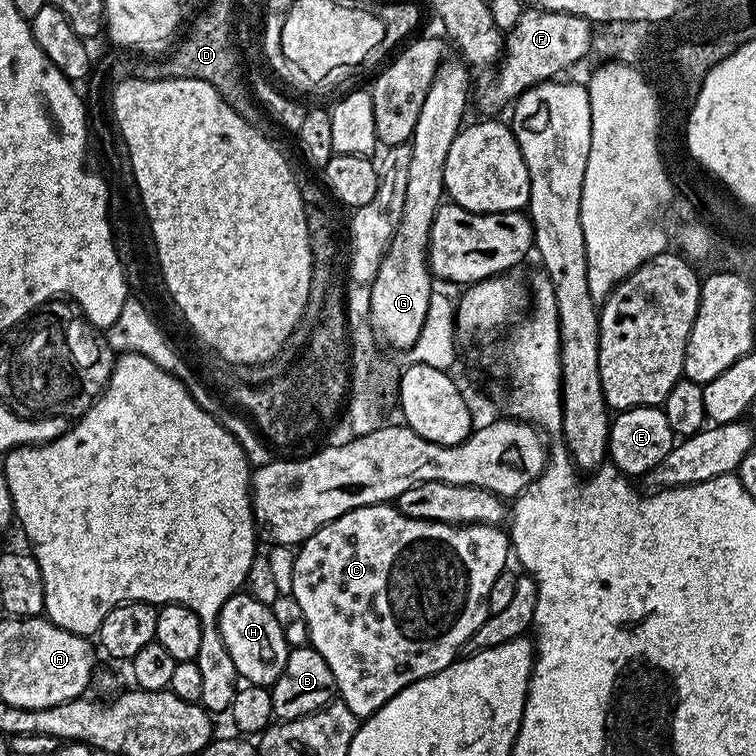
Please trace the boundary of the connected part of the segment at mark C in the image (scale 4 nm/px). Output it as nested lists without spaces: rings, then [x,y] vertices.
[[[391,503],[367,504],[361,508],[351,508],[346,514],[334,518],[334,522],[322,525],[295,549],[293,590],[290,596],[292,600],[296,599],[296,604],[300,607],[299,615],[308,627],[311,647],[316,648],[322,658],[326,658],[326,666],[330,666],[334,674],[339,699],[355,716],[367,718],[374,715],[383,704],[390,702],[394,694],[422,678],[438,674],[443,668],[449,668],[453,660],[461,655],[464,643],[490,614],[490,586],[494,586],[494,578],[498,578],[498,574],[506,571],[507,564],[504,563],[508,556],[510,560],[510,536],[503,527],[494,524],[439,524],[433,520],[412,520]]]

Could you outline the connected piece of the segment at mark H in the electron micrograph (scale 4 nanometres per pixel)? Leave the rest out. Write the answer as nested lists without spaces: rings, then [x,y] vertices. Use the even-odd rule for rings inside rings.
[[[244,590],[231,596],[222,606],[218,617],[220,641],[230,654],[236,675],[241,681],[271,686],[278,674],[282,674],[282,666],[286,666],[290,645],[284,636],[285,625],[282,620],[280,624],[272,611],[269,605],[258,602]]]

